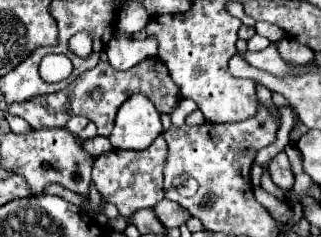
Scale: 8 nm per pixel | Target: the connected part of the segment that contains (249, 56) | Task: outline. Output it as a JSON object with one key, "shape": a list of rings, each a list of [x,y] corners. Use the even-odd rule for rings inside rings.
{"shape":[[[277,42],[271,43],[264,51],[244,51],[242,59],[248,65],[254,65],[258,69],[266,69],[266,71],[270,71],[274,75],[286,75],[290,71],[299,72],[299,66],[291,67],[283,59],[280,59],[280,55],[277,52]]]}

